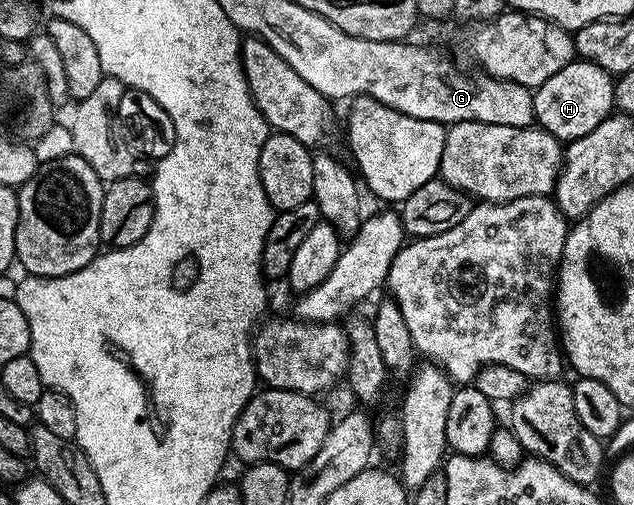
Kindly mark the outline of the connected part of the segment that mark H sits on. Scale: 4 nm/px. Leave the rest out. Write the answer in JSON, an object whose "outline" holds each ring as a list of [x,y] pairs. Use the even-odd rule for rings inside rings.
{"outline":[[[579,58],[562,66],[554,78],[546,78],[540,88],[532,94],[535,123],[561,142],[571,142],[590,134],[605,120],[613,115],[616,103],[616,85],[613,73],[602,70],[602,66],[591,64]]]}

